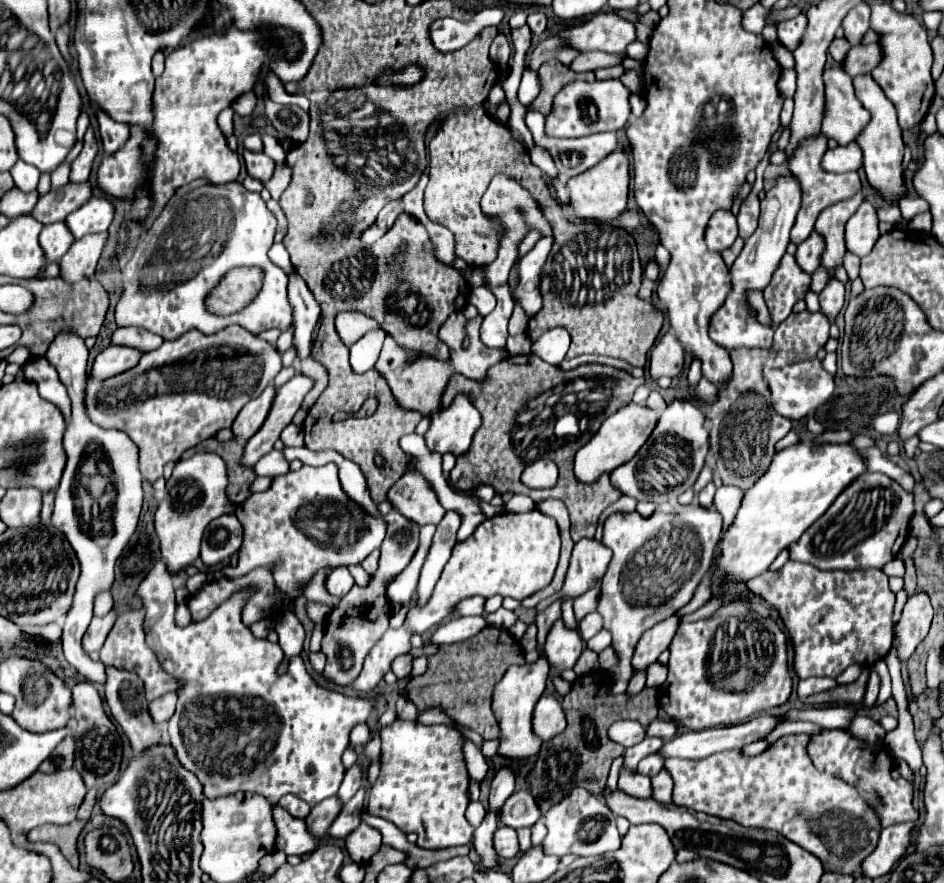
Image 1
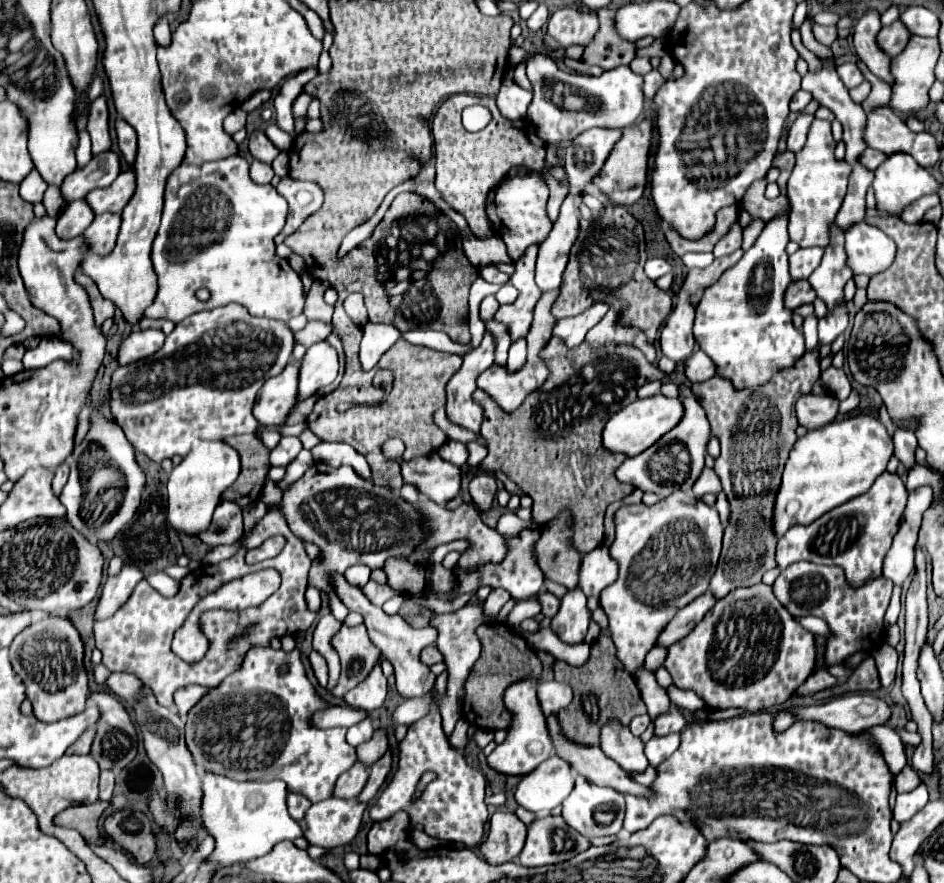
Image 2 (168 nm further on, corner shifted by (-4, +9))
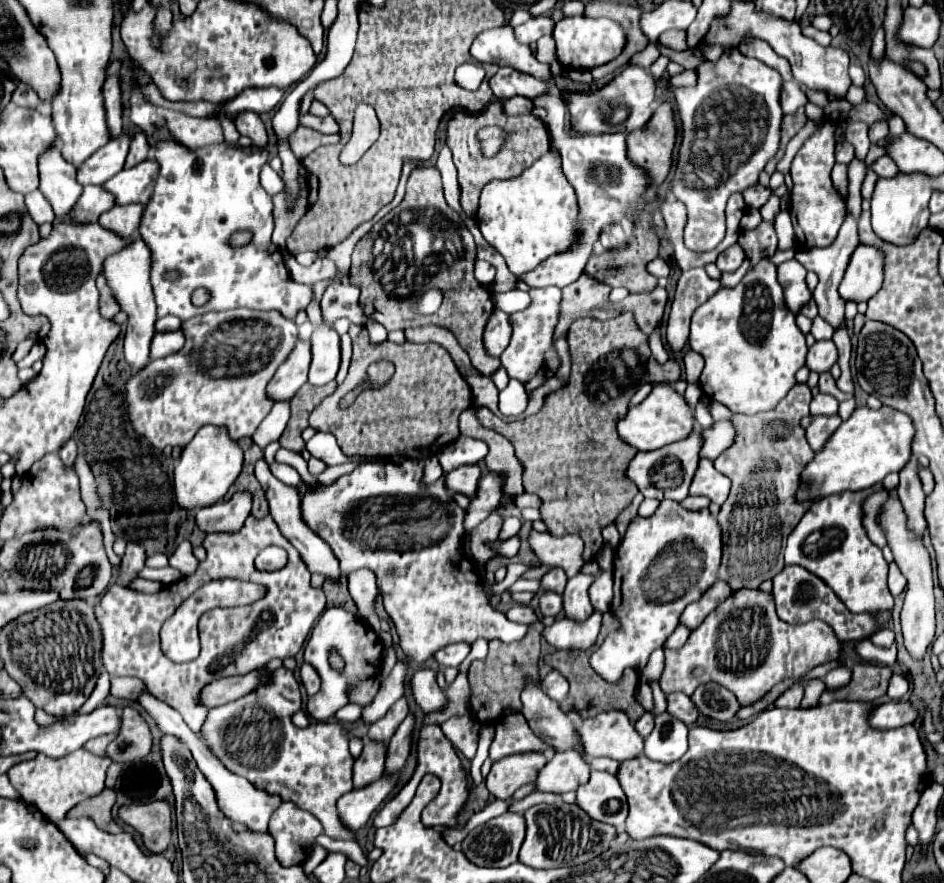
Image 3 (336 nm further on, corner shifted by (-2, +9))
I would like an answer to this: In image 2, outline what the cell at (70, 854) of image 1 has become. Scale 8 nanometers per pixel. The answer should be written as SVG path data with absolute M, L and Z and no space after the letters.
M95 802L95 804L79 804L79 806L71 806L67 810L63 810L57 818L55 824L65 826L65 828L75 828L83 834L83 838L93 840L93 842L101 842L101 834L99 834L99 818L101 814L109 808L109 802Z

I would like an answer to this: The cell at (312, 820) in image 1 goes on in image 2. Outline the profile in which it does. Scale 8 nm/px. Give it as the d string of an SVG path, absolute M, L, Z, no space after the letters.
M355 762L355 766L351 766L351 770L347 770L345 774L339 776L337 784L335 784L335 798L355 798L361 794L363 786L367 784L369 778L369 766L365 766L363 762Z

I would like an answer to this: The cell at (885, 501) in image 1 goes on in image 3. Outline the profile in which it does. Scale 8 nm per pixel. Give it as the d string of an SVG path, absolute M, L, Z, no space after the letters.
M875 484L871 488L859 490L857 494L833 494L833 498L825 498L825 502L821 502L821 506L813 506L813 510L805 512L801 522L789 534L787 546L785 546L785 564L799 564L799 566L807 568L809 572L817 574L819 578L823 578L833 588L833 592L839 596L839 600L855 614L893 608L893 596L887 588L887 560L885 560L881 548L877 548L869 540L867 530L863 526L865 498L869 498L875 492L883 492L883 490L885 490L883 484Z

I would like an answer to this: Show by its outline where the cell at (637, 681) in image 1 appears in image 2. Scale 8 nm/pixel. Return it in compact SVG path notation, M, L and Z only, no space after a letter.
M653 646L653 650L645 658L645 668L657 670L665 662L665 658L667 658L667 648L665 646Z

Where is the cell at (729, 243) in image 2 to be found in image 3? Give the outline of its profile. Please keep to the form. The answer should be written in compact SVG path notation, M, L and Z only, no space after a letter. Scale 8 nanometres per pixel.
M733 244L733 246L729 246L723 254L719 254L719 258L717 258L715 264L717 264L717 268L719 268L721 272L735 272L735 270L741 266L743 258L745 258L743 248L741 248L739 244Z

